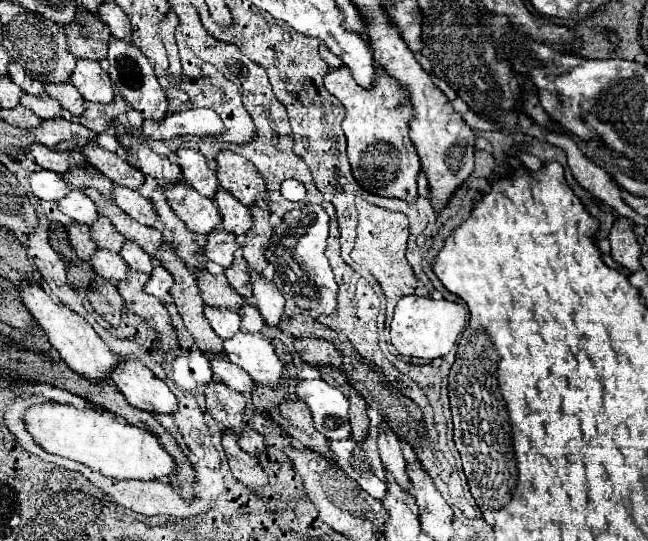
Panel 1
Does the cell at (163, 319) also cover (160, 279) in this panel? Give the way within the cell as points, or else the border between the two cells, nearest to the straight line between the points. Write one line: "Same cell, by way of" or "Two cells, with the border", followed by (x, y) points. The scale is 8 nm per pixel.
Two cells, with the border (150, 274), (149, 280), (145, 283), (144, 290), (149, 295), (154, 295), (157, 299), (164, 302)

